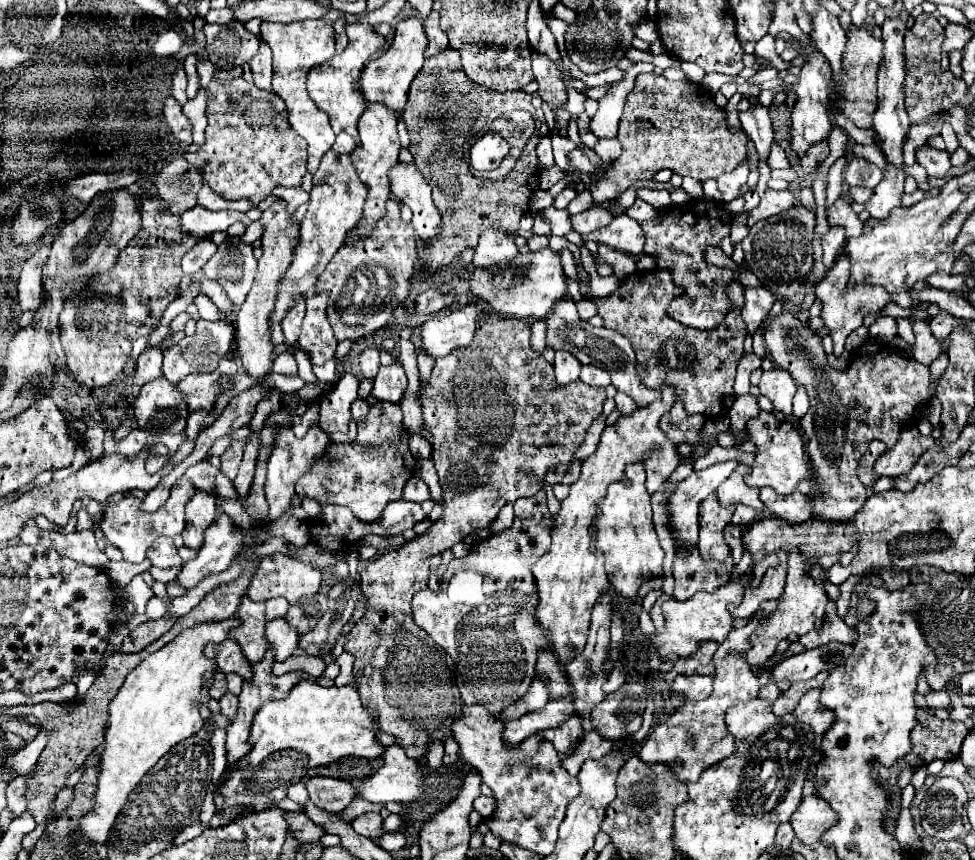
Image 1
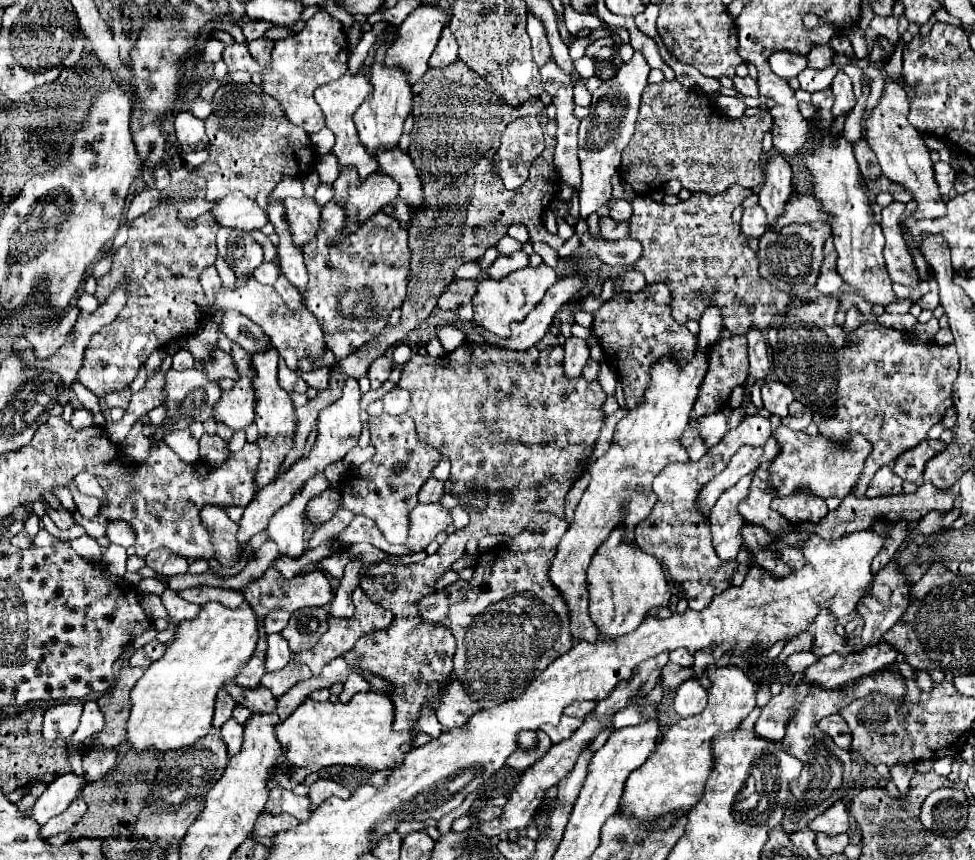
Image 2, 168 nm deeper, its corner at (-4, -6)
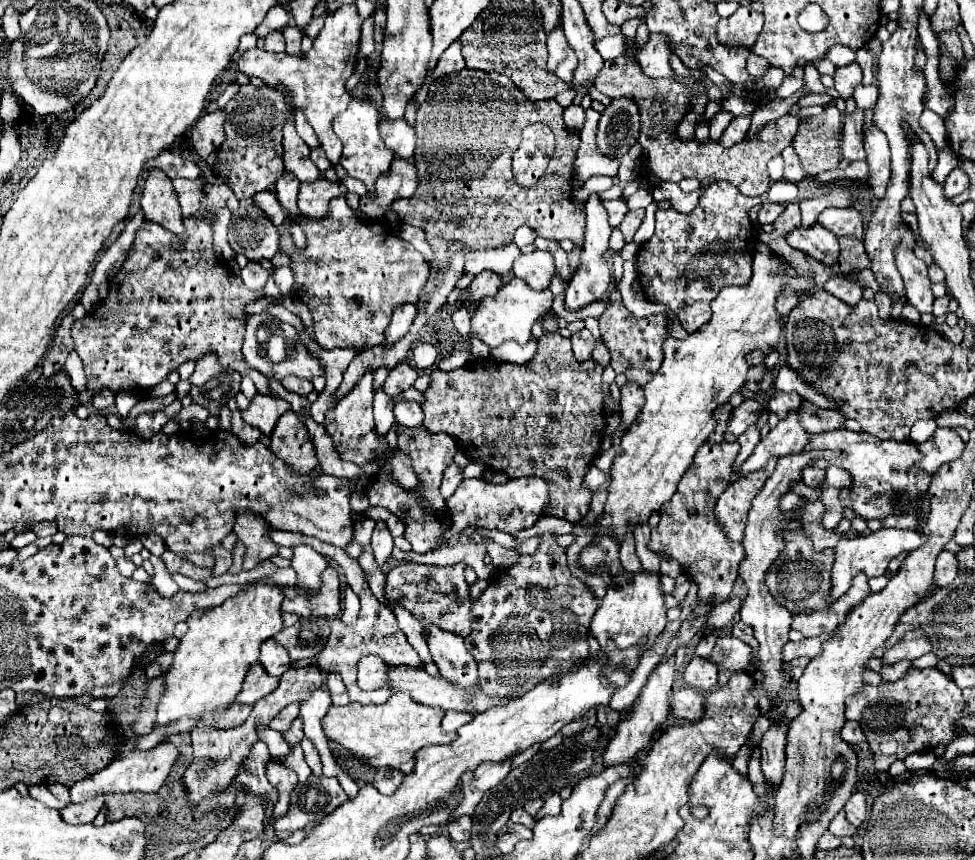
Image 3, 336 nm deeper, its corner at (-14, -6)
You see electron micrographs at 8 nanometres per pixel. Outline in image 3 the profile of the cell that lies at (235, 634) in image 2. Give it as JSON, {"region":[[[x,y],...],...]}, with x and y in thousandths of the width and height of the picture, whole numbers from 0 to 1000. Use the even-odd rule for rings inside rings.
{"region":[[[264,677],[264,681],[247,686],[227,705],[200,709],[192,719],[194,733],[177,760],[177,777],[169,784],[171,805],[161,823],[161,844],[169,844],[188,833],[227,828],[241,814],[255,774],[266,765],[268,747],[290,733],[290,695],[286,681]]]}

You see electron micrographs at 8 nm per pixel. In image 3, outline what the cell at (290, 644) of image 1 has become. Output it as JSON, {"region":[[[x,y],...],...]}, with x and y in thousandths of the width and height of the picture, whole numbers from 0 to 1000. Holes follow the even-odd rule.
{"region":[[[280,742],[270,747],[268,751],[268,763],[266,763],[266,772],[270,774],[270,779],[276,784],[276,786],[282,786],[286,788],[296,774],[298,774],[298,767],[296,767],[296,760],[290,751],[286,751]]]}

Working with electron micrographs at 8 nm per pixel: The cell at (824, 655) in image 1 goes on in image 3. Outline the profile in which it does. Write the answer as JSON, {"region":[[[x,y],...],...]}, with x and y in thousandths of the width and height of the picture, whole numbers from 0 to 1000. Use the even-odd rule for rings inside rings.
{"region":[[[934,733],[920,747],[914,756],[908,758],[906,772],[918,772],[922,767],[938,767],[947,760],[955,758],[955,744],[945,733]]]}

